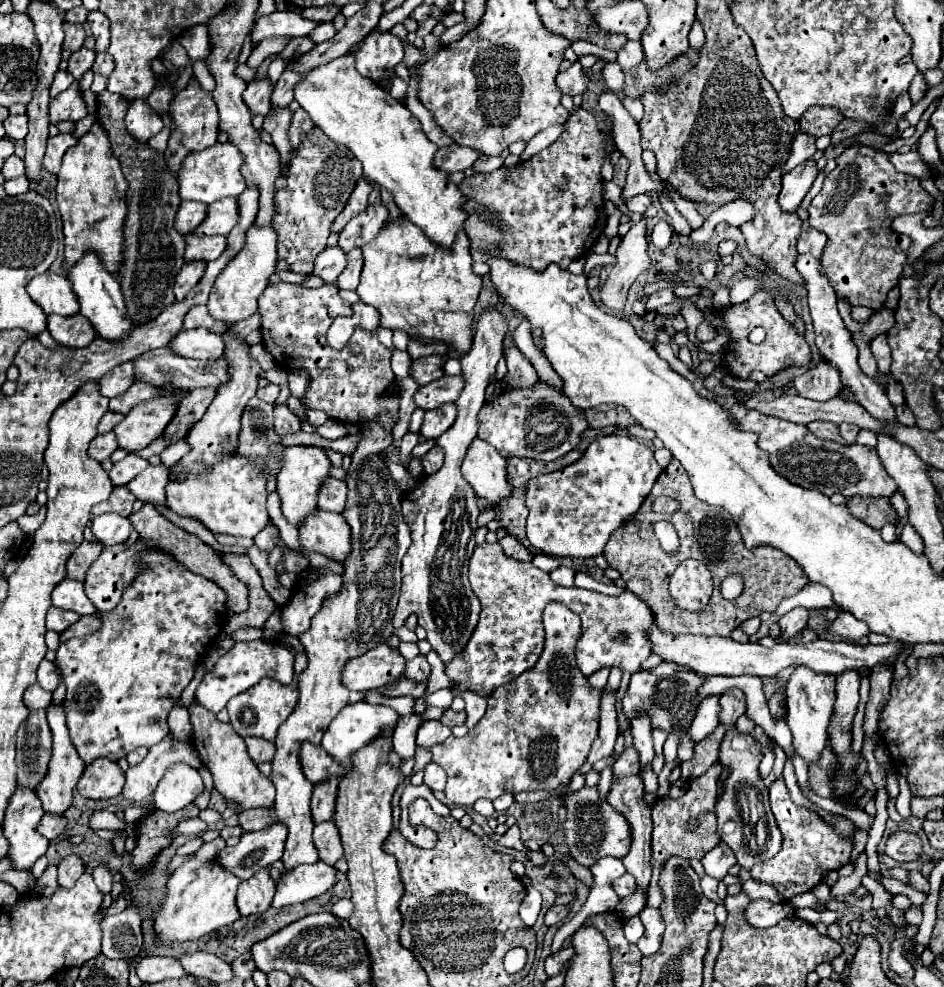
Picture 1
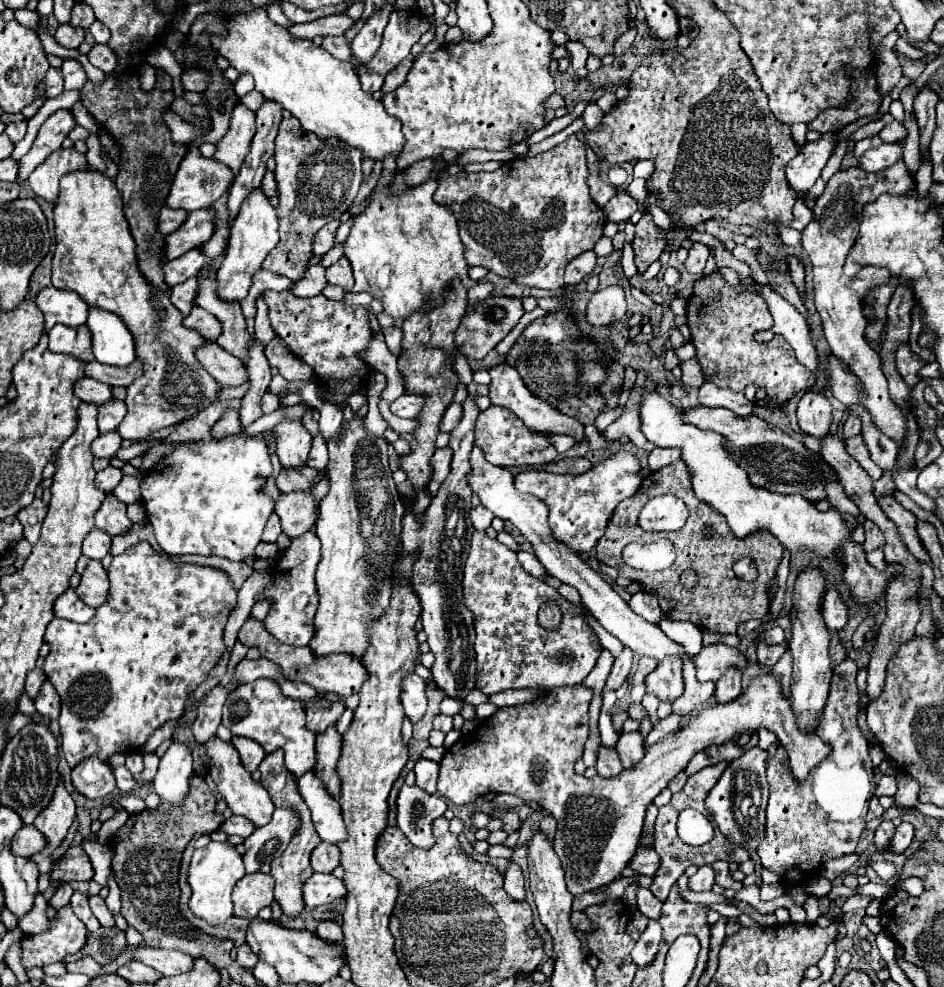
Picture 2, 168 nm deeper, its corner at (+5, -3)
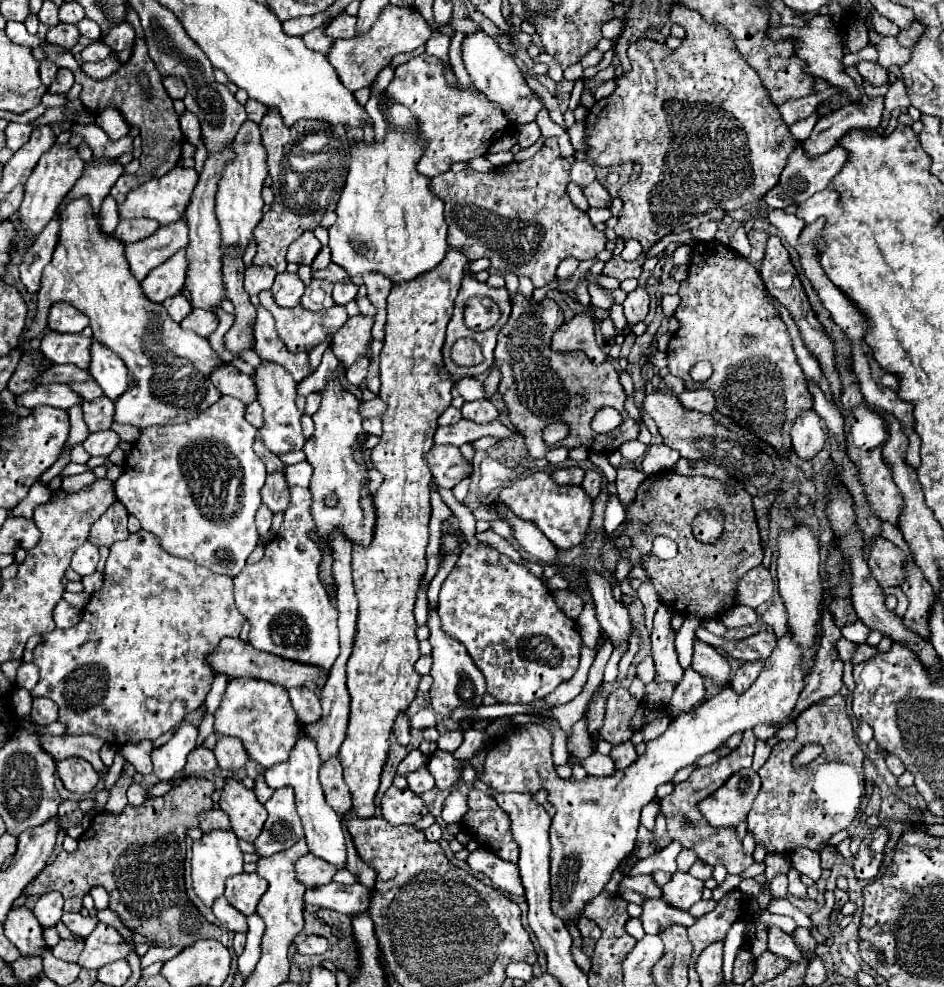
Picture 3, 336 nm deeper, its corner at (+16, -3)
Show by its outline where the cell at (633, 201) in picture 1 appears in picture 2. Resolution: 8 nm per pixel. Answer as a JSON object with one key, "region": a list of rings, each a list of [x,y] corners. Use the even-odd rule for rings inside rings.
{"region":[[[619,188],[619,192],[603,206],[607,220],[617,222],[617,224],[619,224],[619,222],[627,222],[627,220],[631,218],[631,214],[633,214],[637,208],[639,208],[637,202],[635,202],[631,196],[623,194],[621,188]]]}

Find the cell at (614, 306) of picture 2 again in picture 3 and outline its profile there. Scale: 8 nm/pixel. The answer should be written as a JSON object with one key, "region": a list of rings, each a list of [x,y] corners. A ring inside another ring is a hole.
{"region":[[[586,310],[584,314],[574,316],[568,324],[564,322],[552,336],[550,348],[552,352],[572,352],[582,350],[588,354],[588,358],[594,364],[600,364],[606,360],[606,354],[598,348],[594,340],[594,314]]]}

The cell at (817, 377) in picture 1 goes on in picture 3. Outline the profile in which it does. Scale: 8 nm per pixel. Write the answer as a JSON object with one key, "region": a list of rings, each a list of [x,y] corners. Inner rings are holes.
{"region":[[[814,410],[802,412],[792,426],[792,448],[800,460],[812,460],[824,446],[826,434],[822,430],[822,420]]]}

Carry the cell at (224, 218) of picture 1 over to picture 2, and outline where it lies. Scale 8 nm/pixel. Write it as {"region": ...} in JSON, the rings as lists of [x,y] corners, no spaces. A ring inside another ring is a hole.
{"region":[[[201,208],[199,212],[191,212],[185,220],[185,224],[167,236],[165,254],[169,260],[179,258],[189,248],[203,246],[207,240],[211,240],[215,232],[215,210],[213,208]]]}

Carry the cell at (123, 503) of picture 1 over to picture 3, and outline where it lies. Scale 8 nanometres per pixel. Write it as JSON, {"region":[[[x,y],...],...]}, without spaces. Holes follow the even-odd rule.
{"region":[[[114,502],[92,526],[90,532],[90,542],[100,546],[112,546],[116,540],[126,540],[128,538],[128,512],[124,508],[124,504]]]}

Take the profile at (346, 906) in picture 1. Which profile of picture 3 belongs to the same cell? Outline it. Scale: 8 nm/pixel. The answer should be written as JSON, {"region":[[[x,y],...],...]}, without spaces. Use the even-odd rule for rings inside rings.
{"region":[[[310,936],[296,946],[296,952],[298,954],[324,954],[326,948],[328,948],[328,942],[322,936]]]}

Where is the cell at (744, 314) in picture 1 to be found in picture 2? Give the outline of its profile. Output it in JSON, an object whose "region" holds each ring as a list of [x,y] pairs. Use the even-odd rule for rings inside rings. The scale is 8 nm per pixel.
{"region":[[[717,272],[695,282],[687,306],[687,324],[705,378],[721,388],[743,390],[747,384],[765,386],[767,396],[773,398],[771,404],[777,406],[799,390],[809,390],[815,384],[815,374],[799,364],[783,336],[773,336],[773,340],[765,344],[755,342],[755,332],[773,328],[773,318],[765,300],[755,290],[727,286]]]}

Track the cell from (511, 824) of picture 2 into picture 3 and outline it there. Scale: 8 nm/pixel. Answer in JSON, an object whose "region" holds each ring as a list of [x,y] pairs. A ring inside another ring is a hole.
{"region":[[[482,790],[468,792],[468,812],[462,818],[462,830],[468,832],[480,848],[486,848],[502,860],[518,860],[518,848],[512,840],[508,814]]]}

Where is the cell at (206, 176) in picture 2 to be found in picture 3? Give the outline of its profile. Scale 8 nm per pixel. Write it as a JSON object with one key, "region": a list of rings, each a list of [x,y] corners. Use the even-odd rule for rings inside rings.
{"region":[[[176,166],[166,176],[152,178],[152,180],[144,182],[140,188],[134,188],[132,192],[128,192],[124,204],[118,206],[120,220],[128,220],[128,218],[152,218],[160,226],[176,222],[176,220],[180,220],[180,214],[186,210],[196,182],[198,182],[198,174],[196,174],[194,168]]]}

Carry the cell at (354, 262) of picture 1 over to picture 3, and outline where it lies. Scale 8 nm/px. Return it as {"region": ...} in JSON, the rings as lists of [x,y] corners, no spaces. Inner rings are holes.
{"region":[[[330,264],[330,266],[324,268],[324,270],[316,270],[316,272],[314,272],[314,278],[318,278],[318,280],[328,280],[328,282],[348,282],[348,280],[350,280],[348,272],[344,272],[344,268],[340,268],[338,264]]]}

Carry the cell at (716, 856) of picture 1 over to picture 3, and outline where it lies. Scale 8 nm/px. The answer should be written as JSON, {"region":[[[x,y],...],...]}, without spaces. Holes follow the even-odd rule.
{"region":[[[676,872],[668,884],[662,886],[662,898],[672,906],[680,910],[688,910],[692,904],[696,904],[702,898],[702,880],[686,874]]]}

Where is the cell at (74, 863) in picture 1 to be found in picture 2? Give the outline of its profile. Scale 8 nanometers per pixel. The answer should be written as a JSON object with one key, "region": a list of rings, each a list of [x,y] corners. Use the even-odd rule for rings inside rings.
{"region":[[[57,888],[55,890],[55,894],[51,896],[51,906],[53,908],[61,908],[61,906],[65,906],[65,904],[69,904],[69,900],[71,900],[71,896],[73,896],[73,888]]]}

